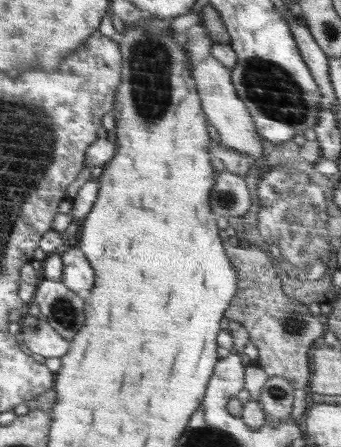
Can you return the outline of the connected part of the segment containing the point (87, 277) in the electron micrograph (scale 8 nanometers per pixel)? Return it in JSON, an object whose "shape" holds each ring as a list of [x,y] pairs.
{"shape":[[[73,247],[65,252],[63,259],[66,268],[62,280],[74,292],[92,290],[96,282],[96,272],[88,260],[88,255],[80,247]]]}

